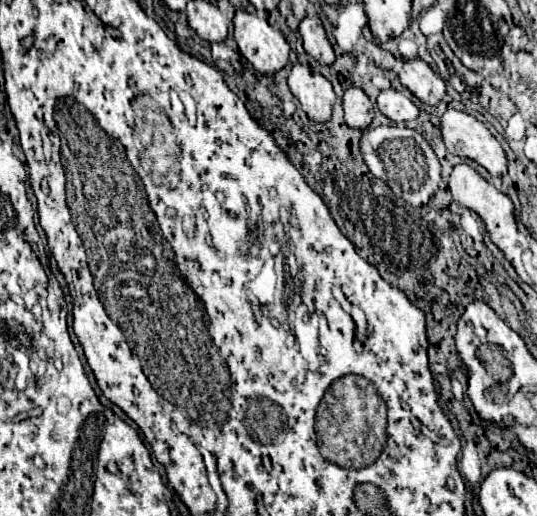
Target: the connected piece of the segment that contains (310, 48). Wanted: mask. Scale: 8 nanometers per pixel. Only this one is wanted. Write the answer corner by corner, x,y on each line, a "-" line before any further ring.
307,16
301,26
299,26
299,34
303,38
303,48
309,56
313,56
319,64
333,64
335,62
335,54
333,48
325,36
323,24
317,16

